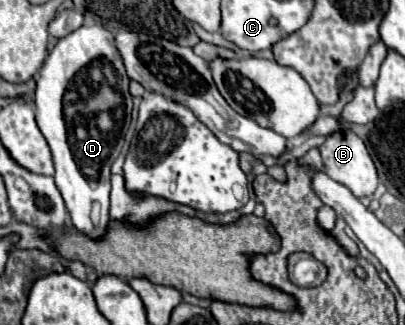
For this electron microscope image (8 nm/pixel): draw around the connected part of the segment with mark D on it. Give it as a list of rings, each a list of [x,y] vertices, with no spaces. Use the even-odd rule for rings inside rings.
[[[101,24],[81,26],[61,38],[55,48],[49,52],[39,76],[37,76],[37,90],[35,90],[35,116],[41,134],[45,136],[55,162],[55,184],[65,200],[69,210],[71,224],[77,232],[85,234],[87,238],[101,240],[107,234],[109,218],[109,170],[115,158],[119,156],[125,140],[125,132],[131,122],[131,108],[133,96],[129,94],[129,76],[125,74],[125,66],[121,62],[121,54],[117,54],[115,36],[109,28]],[[95,60],[105,60],[117,72],[117,94],[115,102],[109,104],[109,120],[105,120],[103,112],[91,116],[91,120],[79,120],[79,112],[65,114],[63,112],[63,94],[71,82],[71,78],[85,66]]]

